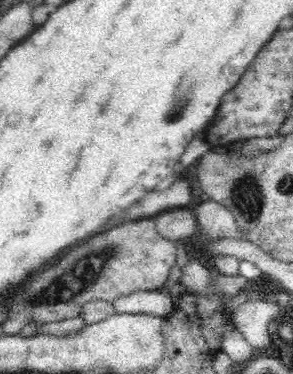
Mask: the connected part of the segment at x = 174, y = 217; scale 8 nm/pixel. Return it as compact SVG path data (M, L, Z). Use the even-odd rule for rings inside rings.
M169 209L155 216L153 220L161 237L169 241L186 241L192 235L201 235L195 216L188 209Z

